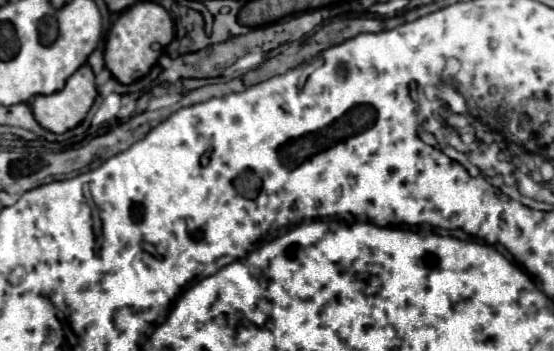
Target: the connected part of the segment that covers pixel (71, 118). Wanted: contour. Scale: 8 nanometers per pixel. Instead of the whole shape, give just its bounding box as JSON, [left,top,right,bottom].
[32,64,96,134]

